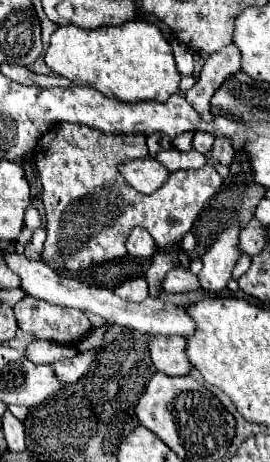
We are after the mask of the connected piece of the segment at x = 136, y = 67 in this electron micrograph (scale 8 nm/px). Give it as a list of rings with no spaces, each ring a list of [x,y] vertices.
[[[133,21],[119,27],[99,27],[91,31],[77,25],[59,27],[51,35],[45,63],[51,71],[67,77],[73,85],[93,87],[105,97],[119,99],[123,103],[165,103],[179,91],[181,81],[169,43],[159,27],[147,21]]]

